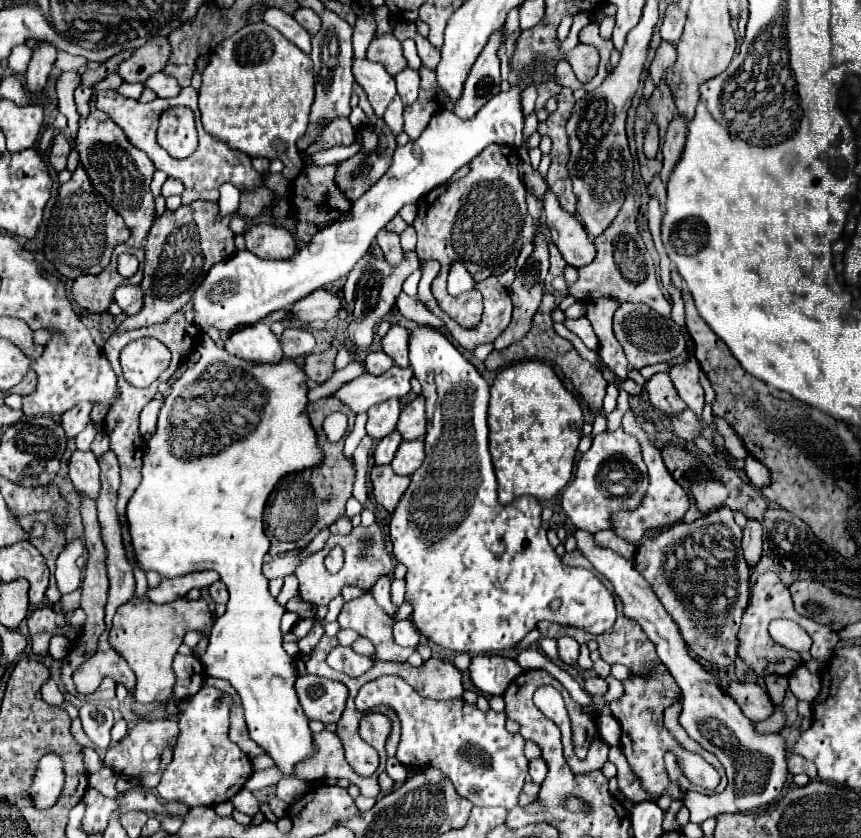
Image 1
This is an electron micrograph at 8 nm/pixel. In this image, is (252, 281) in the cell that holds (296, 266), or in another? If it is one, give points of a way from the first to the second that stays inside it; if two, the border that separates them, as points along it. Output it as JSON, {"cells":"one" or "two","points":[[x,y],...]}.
{"cells":"one","points":[[277,279]]}

